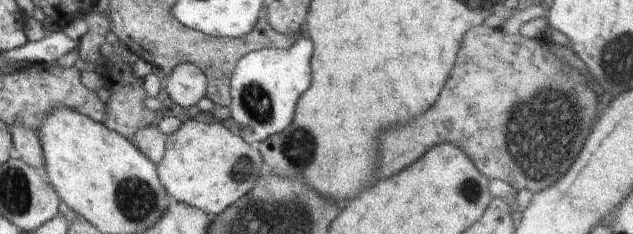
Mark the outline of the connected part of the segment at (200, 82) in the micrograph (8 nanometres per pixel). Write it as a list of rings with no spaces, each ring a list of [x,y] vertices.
[[[192,63],[179,64],[166,78],[169,99],[185,110],[191,105],[197,105],[206,96],[207,75],[201,66]]]

